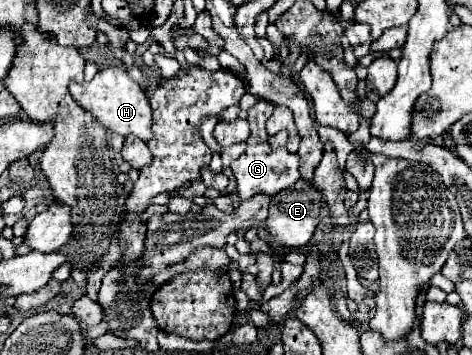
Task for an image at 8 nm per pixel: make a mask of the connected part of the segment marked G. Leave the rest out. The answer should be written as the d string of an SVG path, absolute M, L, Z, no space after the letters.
M262 143L262 145L248 145L246 151L236 159L232 161L230 169L234 171L234 177L238 181L238 195L242 201L254 197L254 195L276 195L280 193L282 189L286 187L292 187L294 181L300 179L300 173L298 173L298 161L300 157L290 153L288 149L270 149L268 143Z

